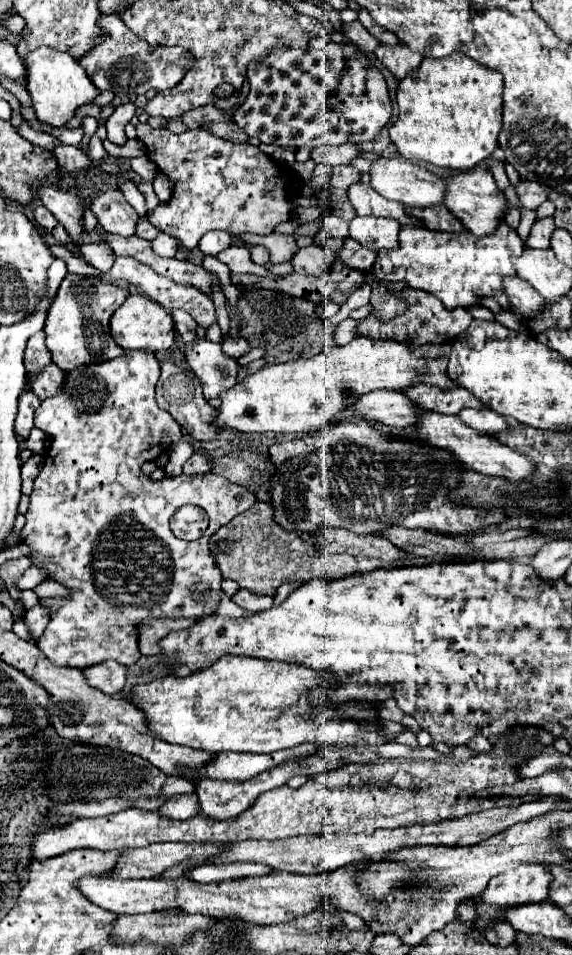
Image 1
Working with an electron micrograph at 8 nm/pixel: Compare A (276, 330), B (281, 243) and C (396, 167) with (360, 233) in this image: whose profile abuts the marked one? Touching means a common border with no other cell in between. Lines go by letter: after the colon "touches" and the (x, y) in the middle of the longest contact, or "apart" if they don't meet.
A: apart
B: apart
C: apart

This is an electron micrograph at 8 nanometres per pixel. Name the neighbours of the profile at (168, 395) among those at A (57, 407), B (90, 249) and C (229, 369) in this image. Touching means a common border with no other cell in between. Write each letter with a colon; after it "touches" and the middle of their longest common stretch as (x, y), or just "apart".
A: touches (163, 407)
B: apart
C: touches (201, 385)

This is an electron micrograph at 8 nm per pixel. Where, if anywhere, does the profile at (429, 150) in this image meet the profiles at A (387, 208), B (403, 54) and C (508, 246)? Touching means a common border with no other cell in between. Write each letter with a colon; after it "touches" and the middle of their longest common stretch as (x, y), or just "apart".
A: apart
B: touches (413, 69)
C: apart

